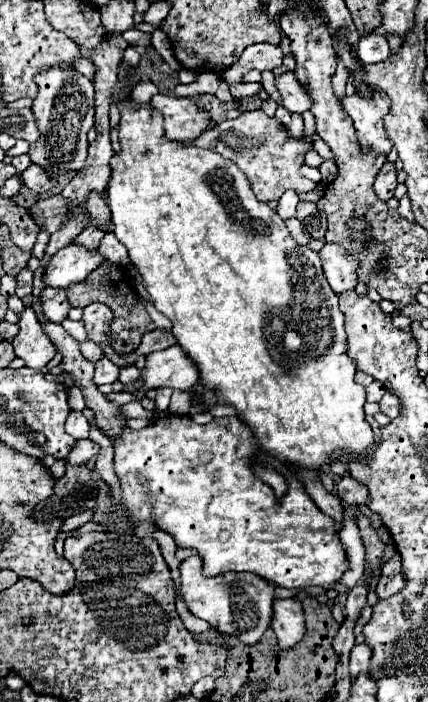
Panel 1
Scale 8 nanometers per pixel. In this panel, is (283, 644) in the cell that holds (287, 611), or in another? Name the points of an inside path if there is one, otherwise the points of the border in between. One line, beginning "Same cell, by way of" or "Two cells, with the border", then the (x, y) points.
Same cell, by way of (289, 628)

